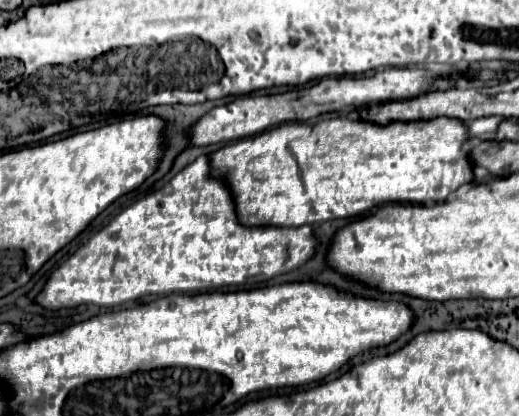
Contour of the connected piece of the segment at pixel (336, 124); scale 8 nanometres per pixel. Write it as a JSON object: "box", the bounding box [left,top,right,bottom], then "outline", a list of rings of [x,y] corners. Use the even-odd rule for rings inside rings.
{"box":[211,116,475,226],"outline":[[[337,116],[315,126],[287,122],[247,140],[233,142],[211,154],[213,172],[227,176],[237,204],[237,216],[247,226],[303,226],[339,218],[357,218],[383,204],[443,202],[459,186],[475,180],[465,142],[471,134],[457,118],[433,118],[417,122],[389,122],[385,126]]]}

